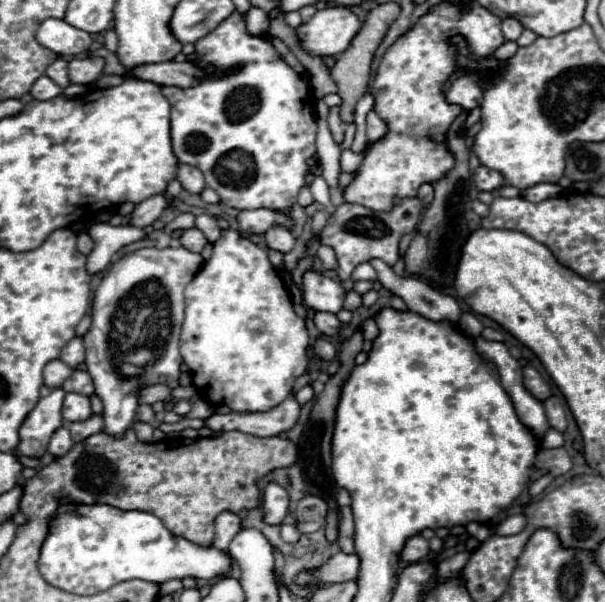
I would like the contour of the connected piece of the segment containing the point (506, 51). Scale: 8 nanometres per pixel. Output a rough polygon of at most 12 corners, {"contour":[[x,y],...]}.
{"contour":[[504,42],[490,56],[504,62],[516,54],[518,44]]}

